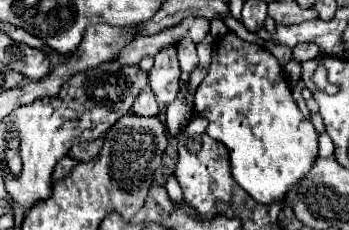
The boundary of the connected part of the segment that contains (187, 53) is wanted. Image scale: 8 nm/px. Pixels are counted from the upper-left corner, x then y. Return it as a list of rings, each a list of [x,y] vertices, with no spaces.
[[[182,38],[176,44],[178,50],[178,60],[180,60],[180,68],[182,72],[192,72],[198,66],[198,56],[196,56],[196,44],[190,38]]]

